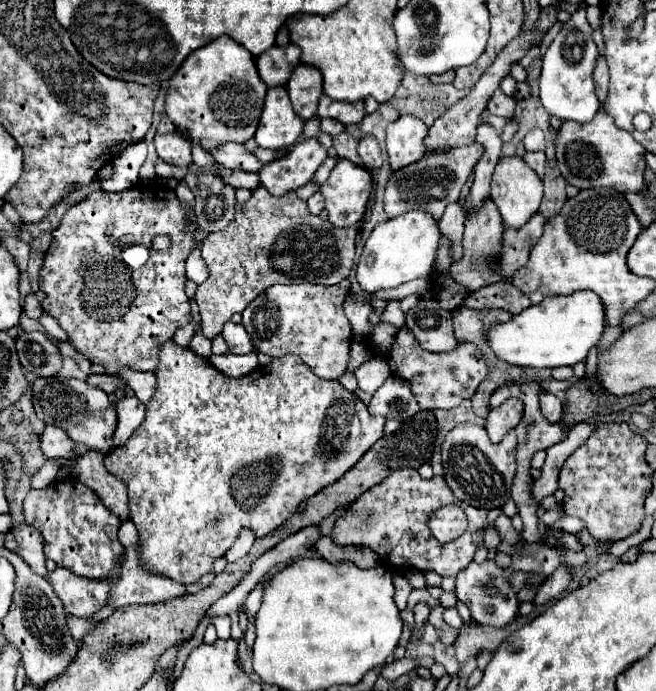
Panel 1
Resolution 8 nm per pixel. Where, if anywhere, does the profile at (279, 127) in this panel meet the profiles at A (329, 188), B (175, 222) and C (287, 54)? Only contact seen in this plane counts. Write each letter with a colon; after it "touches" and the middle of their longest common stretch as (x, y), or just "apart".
A: apart
B: apart
C: touches (275, 86)

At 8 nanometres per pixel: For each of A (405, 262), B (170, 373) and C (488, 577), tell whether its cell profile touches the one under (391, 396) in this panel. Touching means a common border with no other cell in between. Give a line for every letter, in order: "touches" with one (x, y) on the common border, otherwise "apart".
A: apart
B: touches (375, 415)
C: apart

